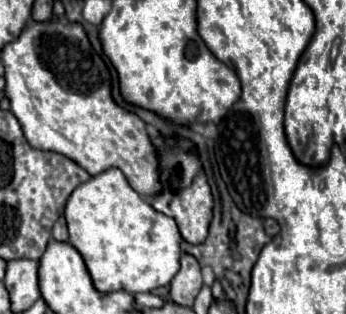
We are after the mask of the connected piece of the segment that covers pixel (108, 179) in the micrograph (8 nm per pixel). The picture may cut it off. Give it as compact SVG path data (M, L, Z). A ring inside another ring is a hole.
M107 169L75 187L75 191L69 195L65 203L65 219L69 229L69 243L81 253L87 271L93 279L93 285L101 293L151 291L169 285L169 281L179 271L181 235L177 223L171 217L155 211L137 191L133 191L133 187L127 183L125 175L119 169Z

